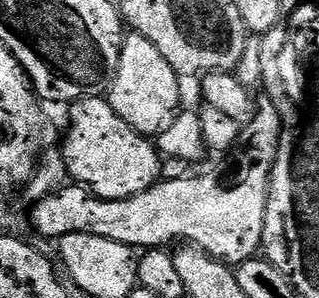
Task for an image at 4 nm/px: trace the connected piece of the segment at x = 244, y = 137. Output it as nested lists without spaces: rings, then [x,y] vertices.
[[[264,99],[264,104],[258,105],[252,121],[240,131],[238,143],[241,146],[230,153],[231,158],[220,170],[203,174],[200,178],[192,176],[181,180],[160,180],[145,192],[121,200],[105,200],[92,194],[86,186],[67,184],[58,192],[34,203],[35,211],[32,212],[31,218],[35,221],[36,228],[52,240],[63,238],[66,234],[92,234],[105,236],[105,240],[117,240],[117,244],[132,248],[167,248],[170,247],[170,242],[187,243],[199,247],[210,258],[219,262],[226,262],[231,266],[239,265],[254,257],[262,247],[268,184],[279,151],[281,134],[282,118],[279,110],[271,99]]]

